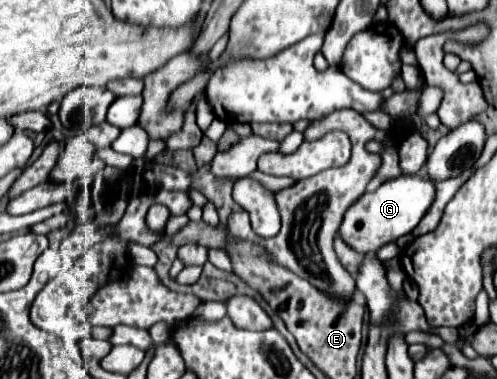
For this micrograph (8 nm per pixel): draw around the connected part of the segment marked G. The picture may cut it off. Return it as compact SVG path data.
M402 174L394 180L380 184L380 188L376 188L374 192L366 192L364 196L360 196L344 214L338 234L344 238L348 246L352 246L360 254L376 252L380 246L394 242L404 234L410 234L434 204L434 196L436 196L434 180L430 180L424 174L414 176Z

